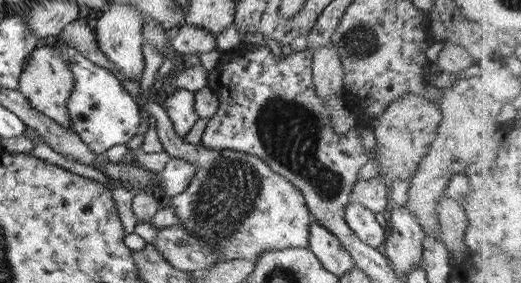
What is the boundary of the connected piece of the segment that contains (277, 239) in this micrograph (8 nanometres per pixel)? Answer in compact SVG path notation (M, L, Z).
M76 18L71 23L68 23L58 32L57 37L62 41L67 42L66 51L90 57L90 60L97 65L102 65L107 71L110 71L121 83L123 90L133 98L133 102L138 108L143 108L149 114L152 125L159 137L159 141L163 146L163 152L169 155L169 158L176 158L179 160L187 161L191 167L195 167L195 174L189 185L177 195L170 197L167 203L171 205L175 215L181 220L181 227L185 231L189 231L189 235L201 239L205 245L211 245L216 251L218 259L221 261L232 259L244 259L255 262L260 253L267 250L287 249L287 248L307 248L307 241L309 239L309 222L310 213L305 205L302 193L281 175L273 173L271 169L264 163L263 160L245 153L235 152L232 150L215 150L203 147L200 142L198 143L185 143L180 137L175 135L171 121L169 121L165 110L161 105L158 105L154 98L149 98L147 101L139 99L141 91L139 91L140 82L135 78L126 78L110 62L103 53L99 51L96 45L96 35L90 29L85 21Z

